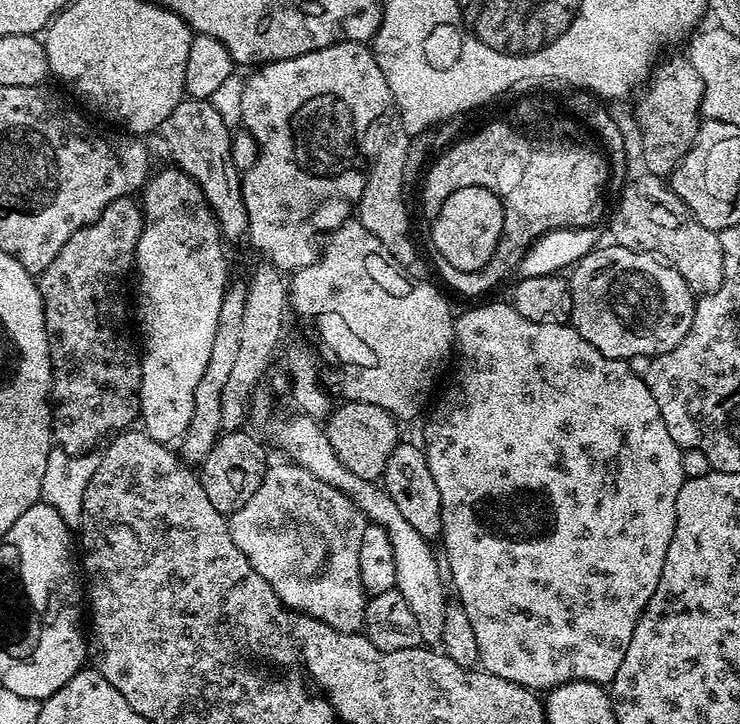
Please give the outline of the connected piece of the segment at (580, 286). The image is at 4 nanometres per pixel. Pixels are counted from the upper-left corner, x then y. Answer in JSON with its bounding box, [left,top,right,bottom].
[571,243,697,362]

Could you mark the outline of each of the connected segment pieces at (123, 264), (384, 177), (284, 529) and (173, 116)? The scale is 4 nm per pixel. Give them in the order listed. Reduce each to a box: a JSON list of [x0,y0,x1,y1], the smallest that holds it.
[[38,196,144,456],[358,119,416,266],[228,463,366,633],[162,98,248,241]]

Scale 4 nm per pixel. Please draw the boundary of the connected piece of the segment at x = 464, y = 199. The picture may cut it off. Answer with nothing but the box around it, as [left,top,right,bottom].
[431,186,504,272]

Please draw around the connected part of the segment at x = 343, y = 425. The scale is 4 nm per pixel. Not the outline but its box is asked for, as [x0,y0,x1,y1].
[326,400,401,482]

